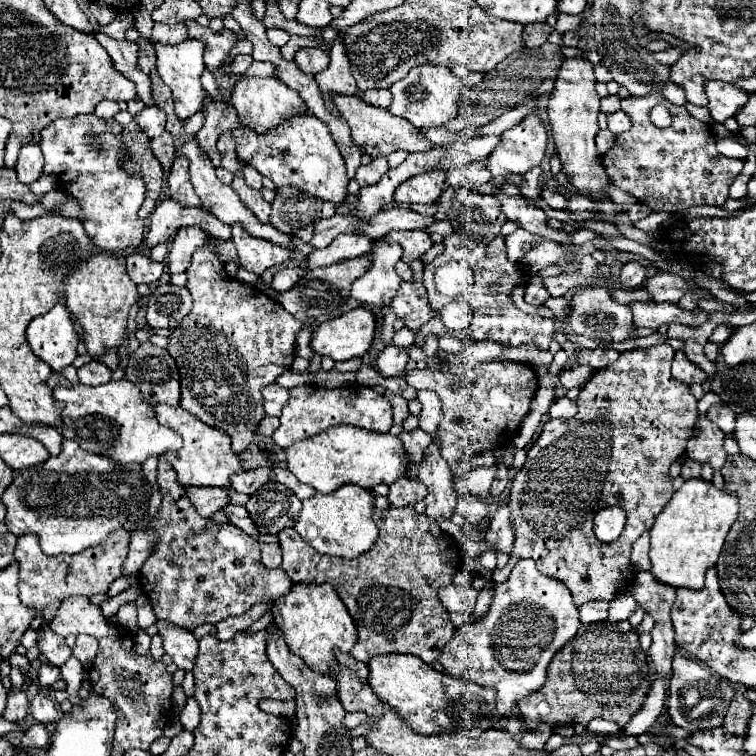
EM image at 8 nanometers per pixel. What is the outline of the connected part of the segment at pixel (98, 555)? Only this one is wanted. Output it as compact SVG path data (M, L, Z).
M116 529L108 535L106 541L86 547L84 551L76 555L58 555L58 557L48 557L40 551L38 537L28 533L26 537L18 539L16 551L14 551L14 561L20 567L20 601L22 605L30 607L36 611L36 615L42 615L44 621L52 621L66 599L66 595L98 595L106 593L110 583L116 581L122 573L122 563L128 555L128 543L130 543L130 533L126 529Z

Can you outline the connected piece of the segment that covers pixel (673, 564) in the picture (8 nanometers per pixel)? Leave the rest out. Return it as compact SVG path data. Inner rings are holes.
M702 479L684 481L650 529L650 573L670 587L702 589L704 575L716 565L724 539L738 517L738 499Z

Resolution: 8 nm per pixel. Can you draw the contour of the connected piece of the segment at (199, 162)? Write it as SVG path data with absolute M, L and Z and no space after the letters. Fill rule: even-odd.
M188 141L188 143L184 143L182 149L180 149L180 153L186 155L186 157L190 159L190 177L192 177L192 185L194 185L198 197L200 197L200 205L202 205L202 209L210 211L216 219L220 219L220 221L224 221L224 223L228 223L228 225L234 225L234 223L242 225L244 231L250 233L252 237L262 237L264 241L270 241L270 243L280 245L280 247L286 247L286 249L290 249L290 251L296 249L294 243L290 241L290 237L288 237L286 233L278 231L278 229L272 227L270 223L260 223L260 221L254 217L254 213L250 213L250 209L240 201L240 197L234 193L234 189L232 189L230 185L224 185L224 183L216 177L216 173L214 173L214 165L210 165L210 159L202 155L202 151L198 149L198 143L196 143L196 141Z

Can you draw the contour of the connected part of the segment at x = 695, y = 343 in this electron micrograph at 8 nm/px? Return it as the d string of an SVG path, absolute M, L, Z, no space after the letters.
M706 321L698 329L686 327L686 325L670 325L668 327L668 337L674 337L674 339L684 341L686 343L686 349L684 349L686 357L690 357L690 361L694 365L700 365L700 369L704 369L704 373L708 373L710 377L716 373L716 363L706 359L704 345L706 345L706 341L710 339L710 335L712 335L712 331L716 327L718 325L714 321Z

